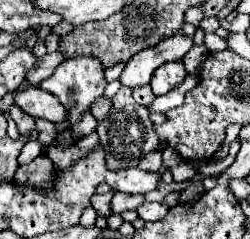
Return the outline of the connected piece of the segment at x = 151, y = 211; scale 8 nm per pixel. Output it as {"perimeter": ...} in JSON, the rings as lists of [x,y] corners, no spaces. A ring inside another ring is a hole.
{"perimeter":[[[144,203],[144,205],[138,207],[136,211],[138,211],[138,215],[140,215],[144,221],[158,221],[158,219],[164,219],[164,217],[166,217],[168,207],[162,205],[162,203]]]}

